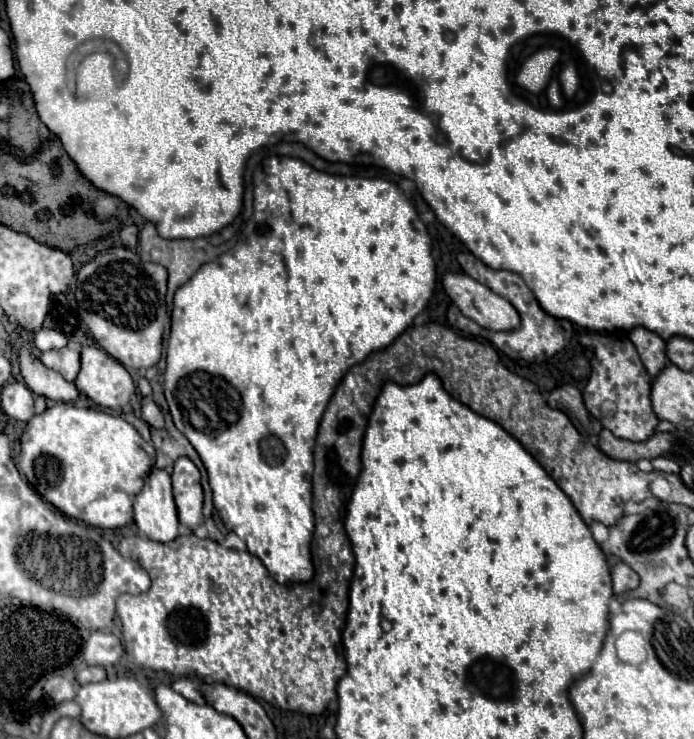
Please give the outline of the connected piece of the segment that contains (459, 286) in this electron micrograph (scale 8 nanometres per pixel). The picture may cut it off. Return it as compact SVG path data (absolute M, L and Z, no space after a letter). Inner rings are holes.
M448 272L444 274L442 284L462 314L480 326L486 326L488 330L512 330L520 324L518 312L508 300L494 294L488 286L468 274Z

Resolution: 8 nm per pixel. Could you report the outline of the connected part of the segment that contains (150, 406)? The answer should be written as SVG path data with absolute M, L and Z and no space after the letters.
M148 396L142 400L142 418L152 426L152 428L164 428L164 416L160 408L154 404L154 400Z

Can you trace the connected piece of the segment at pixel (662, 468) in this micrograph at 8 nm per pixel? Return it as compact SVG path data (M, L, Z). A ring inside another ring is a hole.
M654 458L652 460L652 466L654 466L654 470L658 470L658 472L672 472L672 474L678 474L678 464L674 462L674 460L668 460L668 458Z

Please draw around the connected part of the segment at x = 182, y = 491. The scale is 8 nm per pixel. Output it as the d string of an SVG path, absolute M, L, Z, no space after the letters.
M182 456L174 462L172 488L180 524L194 530L202 522L204 496L200 486L200 472L190 458Z

